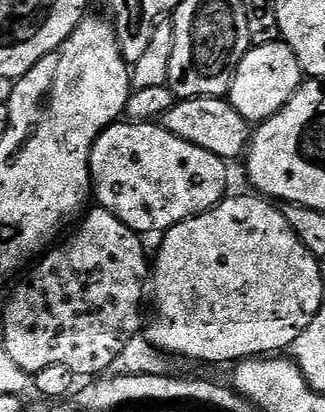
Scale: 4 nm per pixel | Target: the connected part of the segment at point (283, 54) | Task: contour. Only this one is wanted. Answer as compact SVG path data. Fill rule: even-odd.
M284 42L255 44L239 62L227 97L233 109L245 120L270 120L293 97L303 83L303 73L295 54Z

